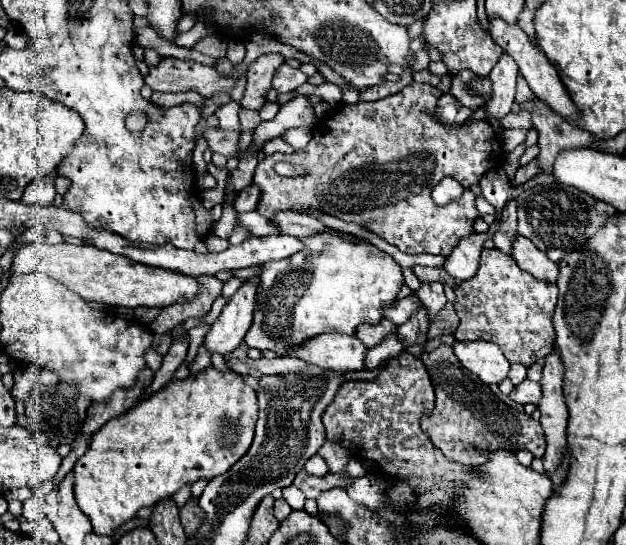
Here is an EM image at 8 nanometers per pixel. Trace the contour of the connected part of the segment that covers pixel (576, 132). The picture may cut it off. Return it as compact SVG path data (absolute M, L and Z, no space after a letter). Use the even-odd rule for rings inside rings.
M540 100L532 102L532 128L538 130L540 152L536 156L536 162L542 174L552 172L552 164L554 164L558 150L566 146L592 146L594 142L598 142L594 134L568 124L564 118L554 114Z

